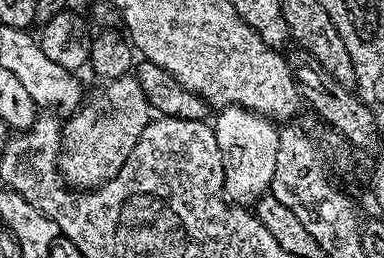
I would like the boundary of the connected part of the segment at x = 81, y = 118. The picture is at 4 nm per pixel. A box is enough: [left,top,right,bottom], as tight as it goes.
[56,74,154,192]

